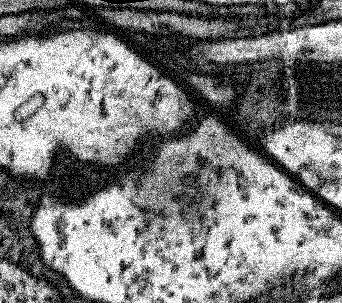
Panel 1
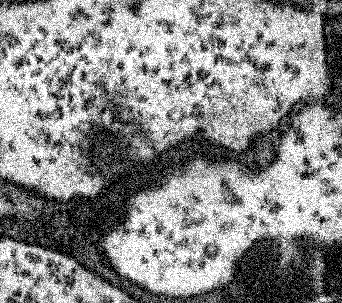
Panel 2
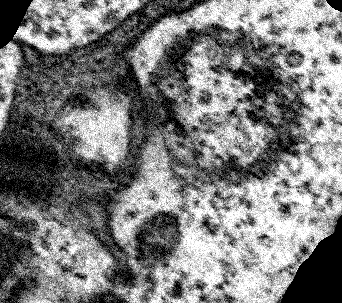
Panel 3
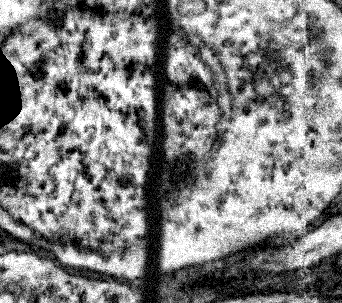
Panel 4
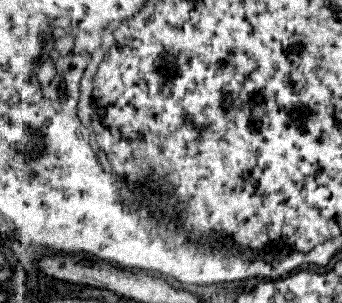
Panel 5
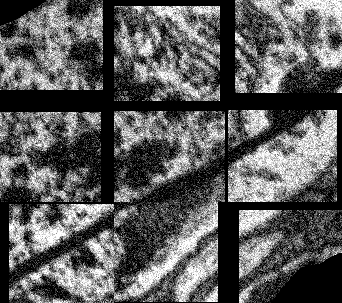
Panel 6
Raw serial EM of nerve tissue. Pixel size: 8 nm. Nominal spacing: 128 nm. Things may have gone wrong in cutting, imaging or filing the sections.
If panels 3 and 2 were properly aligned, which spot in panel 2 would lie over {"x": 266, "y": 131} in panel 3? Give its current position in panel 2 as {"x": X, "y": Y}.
{"x": 105, "y": 80}

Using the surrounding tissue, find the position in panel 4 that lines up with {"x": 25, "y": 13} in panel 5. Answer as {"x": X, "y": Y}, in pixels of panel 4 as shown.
{"x": 302, "y": 12}

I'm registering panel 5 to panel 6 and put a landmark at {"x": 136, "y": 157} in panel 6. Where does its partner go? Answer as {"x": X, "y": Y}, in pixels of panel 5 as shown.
{"x": 197, "y": 110}

